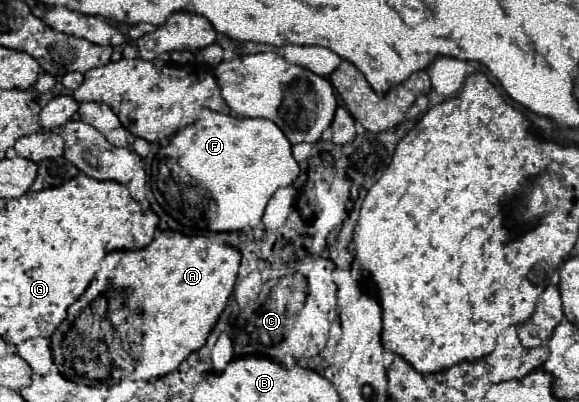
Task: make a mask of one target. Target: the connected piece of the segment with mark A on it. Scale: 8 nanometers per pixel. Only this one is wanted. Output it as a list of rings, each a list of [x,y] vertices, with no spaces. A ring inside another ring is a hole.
[[[158,232],[154,242],[144,250],[126,250],[126,252],[110,252],[100,264],[100,270],[90,280],[90,286],[84,294],[68,308],[64,322],[50,336],[50,350],[56,368],[72,378],[74,382],[82,382],[86,386],[110,386],[118,380],[154,380],[174,372],[180,362],[200,350],[216,324],[218,316],[228,304],[228,298],[234,290],[236,276],[240,266],[240,250],[228,246],[224,242],[212,242],[206,236],[184,236],[172,232]],[[146,288],[146,292],[138,292]],[[80,364],[96,364],[96,372],[76,370]],[[122,370],[122,378],[114,376]]]

